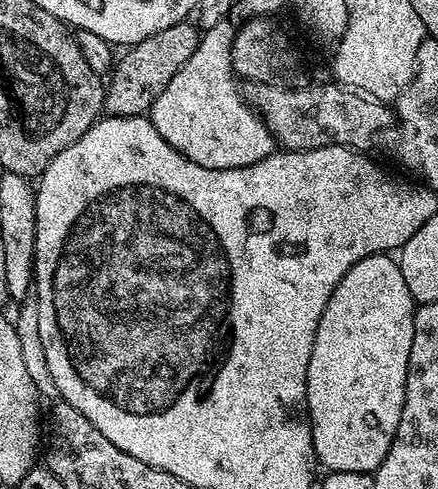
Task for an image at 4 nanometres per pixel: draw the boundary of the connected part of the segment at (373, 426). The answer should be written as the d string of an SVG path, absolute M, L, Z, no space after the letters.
M386 253L354 263L328 297L306 374L314 457L327 472L373 473L384 461L404 409L415 310L397 258Z

